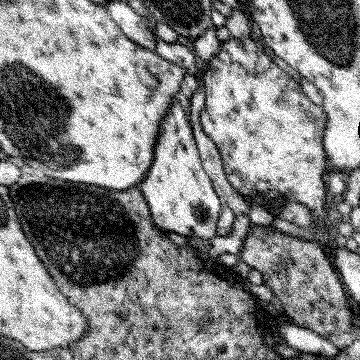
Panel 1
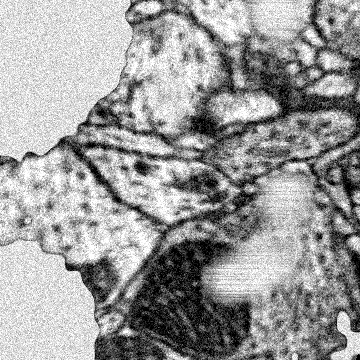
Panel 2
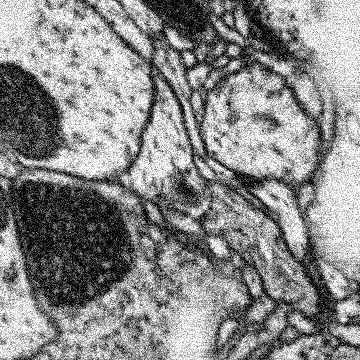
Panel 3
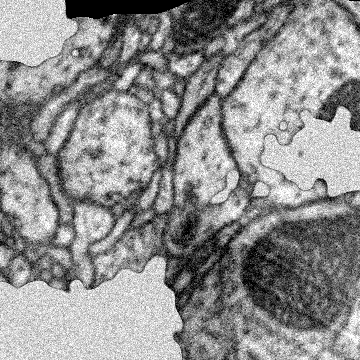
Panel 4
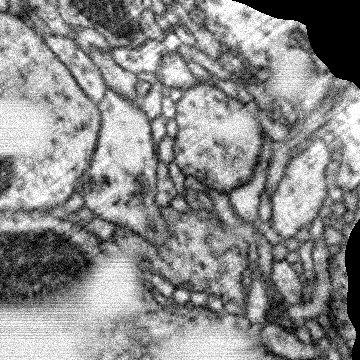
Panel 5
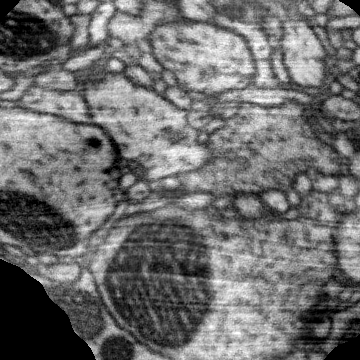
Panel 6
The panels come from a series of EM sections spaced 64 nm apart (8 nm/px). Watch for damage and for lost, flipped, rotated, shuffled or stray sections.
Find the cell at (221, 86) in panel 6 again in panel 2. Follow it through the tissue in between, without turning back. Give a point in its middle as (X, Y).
(170, 72)

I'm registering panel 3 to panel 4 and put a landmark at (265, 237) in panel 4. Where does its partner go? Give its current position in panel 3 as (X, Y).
(107, 206)

